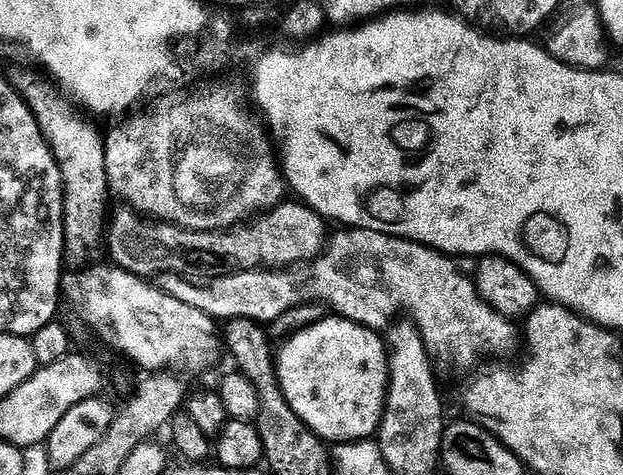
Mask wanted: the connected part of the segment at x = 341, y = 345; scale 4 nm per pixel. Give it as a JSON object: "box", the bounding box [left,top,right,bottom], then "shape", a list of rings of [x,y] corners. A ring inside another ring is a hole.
{"box":[277,318,389,446],"shape":[[[324,318],[317,321],[316,324],[312,324],[310,328],[302,328],[300,332],[296,332],[280,348],[283,349],[277,352],[277,371],[279,374],[279,384],[283,387],[285,398],[289,402],[289,406],[306,422],[308,428],[320,440],[324,442],[330,442],[332,440],[332,445],[340,446],[366,440],[374,437],[378,433],[379,424],[383,420],[383,409],[387,407],[387,381],[389,379],[389,373],[387,370],[387,346],[384,337],[376,329],[366,328],[364,324],[355,324],[352,320]]]}

